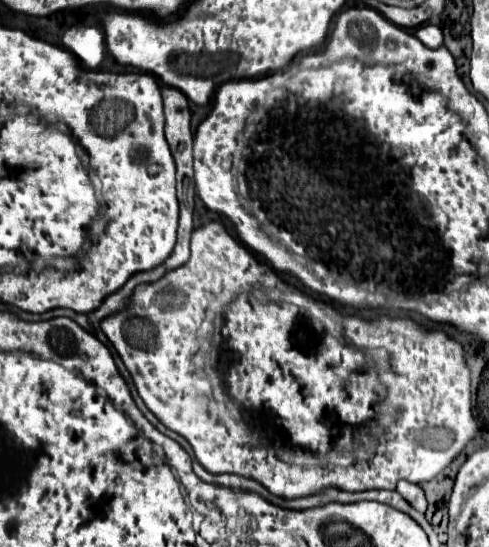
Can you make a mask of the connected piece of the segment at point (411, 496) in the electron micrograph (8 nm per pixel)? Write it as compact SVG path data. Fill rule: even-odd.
M400 481L398 485L396 485L396 491L416 509L416 511L420 511L420 513L424 513L426 511L426 497L424 497L424 491L418 487L418 485L414 485L414 483L410 483L410 481Z

